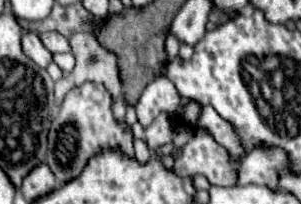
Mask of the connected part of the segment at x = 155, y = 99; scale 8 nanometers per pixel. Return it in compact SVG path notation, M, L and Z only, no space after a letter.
M157 77L153 79L143 95L139 97L139 103L135 105L137 109L137 119L143 127L149 127L151 121L161 113L161 111L169 111L173 113L179 105L179 93L175 89L175 85L165 77Z

